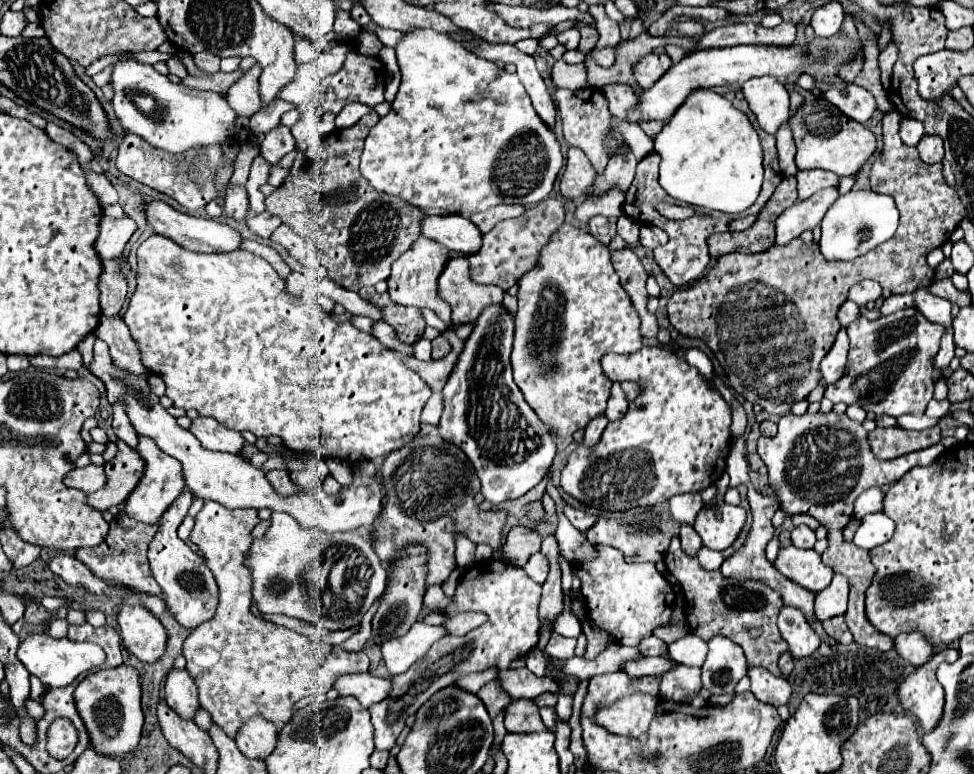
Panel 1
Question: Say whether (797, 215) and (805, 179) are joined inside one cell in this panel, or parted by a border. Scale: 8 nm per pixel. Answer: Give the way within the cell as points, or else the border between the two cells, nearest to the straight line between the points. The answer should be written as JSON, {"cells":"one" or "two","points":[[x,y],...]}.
{"cells":"two","points":[[800,200],[809,199],[811,195],[818,193],[819,191],[821,191],[821,189],[837,188]]}

